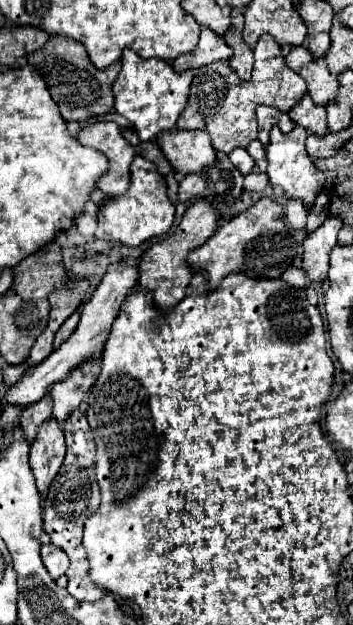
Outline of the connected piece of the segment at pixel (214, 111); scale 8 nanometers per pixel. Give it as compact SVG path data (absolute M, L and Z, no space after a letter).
M261 35L255 45L255 69L249 81L237 77L227 61L217 61L205 65L205 69L195 69L195 77L189 91L189 103L181 111L177 121L179 129L201 129L211 135L213 147L219 153L231 153L235 147L247 147L249 141L257 139L257 119L255 107L269 105L279 111L289 111L307 93L305 81L285 65L281 45L269 35Z

